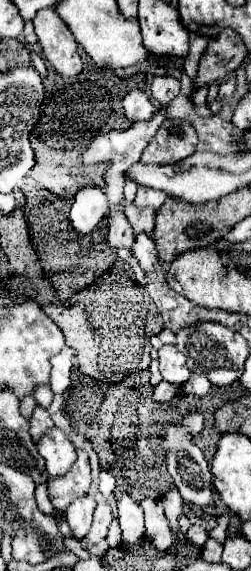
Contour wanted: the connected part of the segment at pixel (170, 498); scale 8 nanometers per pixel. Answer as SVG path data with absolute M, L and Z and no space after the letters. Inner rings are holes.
M170 489L166 495L164 495L164 499L162 499L162 505L164 505L164 511L166 511L166 517L168 517L168 521L170 521L170 525L176 529L176 533L178 533L178 539L180 541L186 541L186 537L180 533L180 529L178 529L178 517L182 515L182 499L180 499L180 493L178 493L178 489Z

